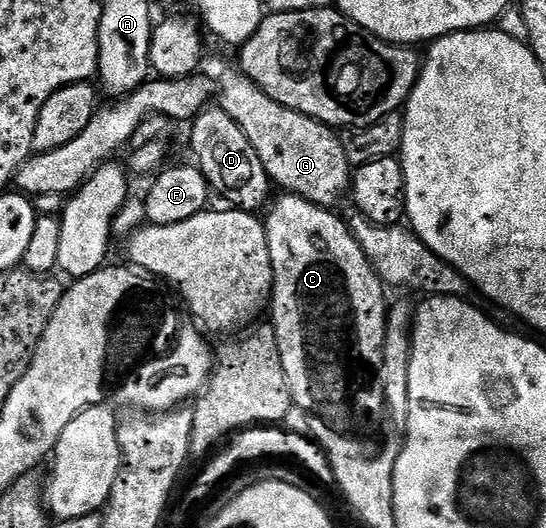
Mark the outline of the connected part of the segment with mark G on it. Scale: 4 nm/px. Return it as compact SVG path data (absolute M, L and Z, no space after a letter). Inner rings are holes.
M209 57L202 66L205 77L216 87L219 109L246 132L246 140L254 144L262 168L281 191L296 194L315 206L336 208L343 198L349 197L354 168L346 160L339 133L318 120L294 112L266 96L245 74L220 58Z

